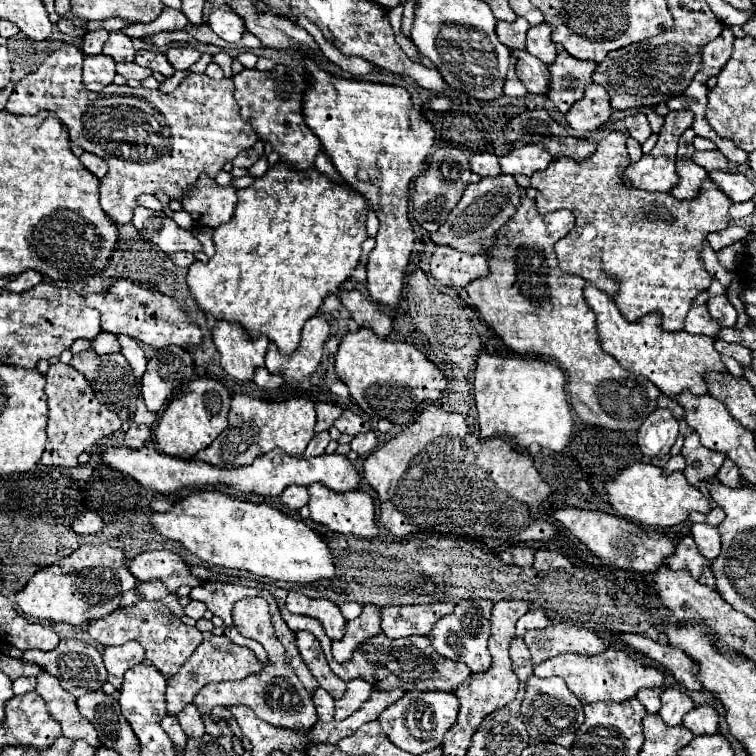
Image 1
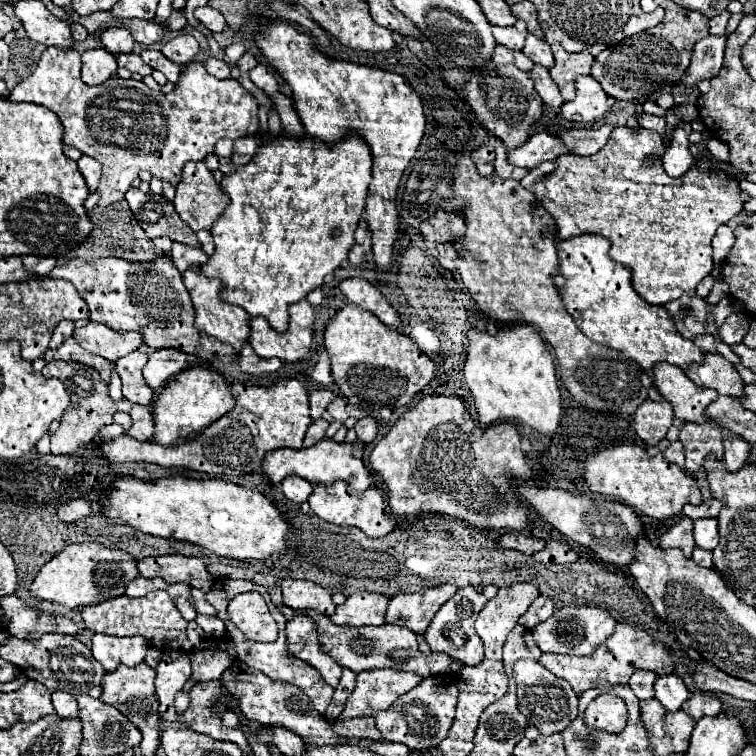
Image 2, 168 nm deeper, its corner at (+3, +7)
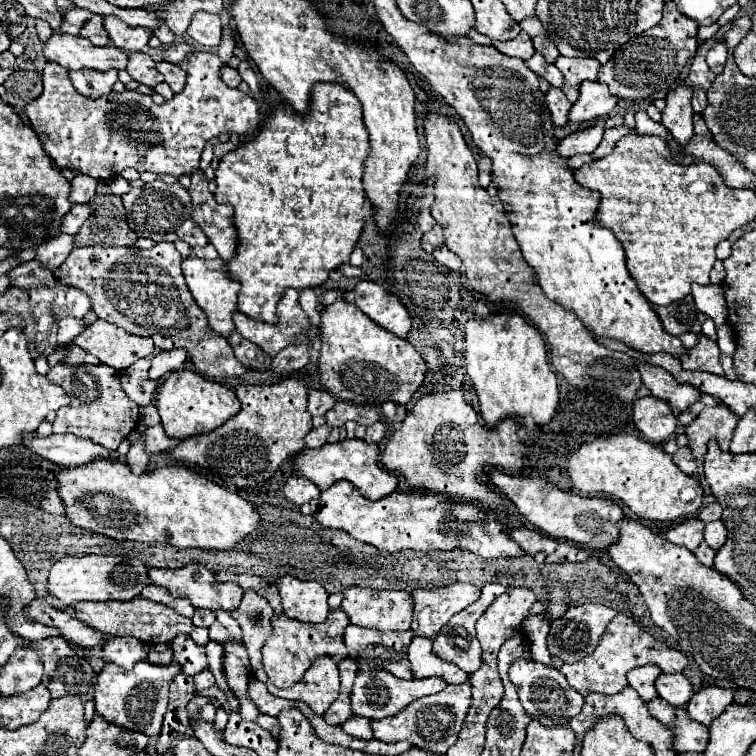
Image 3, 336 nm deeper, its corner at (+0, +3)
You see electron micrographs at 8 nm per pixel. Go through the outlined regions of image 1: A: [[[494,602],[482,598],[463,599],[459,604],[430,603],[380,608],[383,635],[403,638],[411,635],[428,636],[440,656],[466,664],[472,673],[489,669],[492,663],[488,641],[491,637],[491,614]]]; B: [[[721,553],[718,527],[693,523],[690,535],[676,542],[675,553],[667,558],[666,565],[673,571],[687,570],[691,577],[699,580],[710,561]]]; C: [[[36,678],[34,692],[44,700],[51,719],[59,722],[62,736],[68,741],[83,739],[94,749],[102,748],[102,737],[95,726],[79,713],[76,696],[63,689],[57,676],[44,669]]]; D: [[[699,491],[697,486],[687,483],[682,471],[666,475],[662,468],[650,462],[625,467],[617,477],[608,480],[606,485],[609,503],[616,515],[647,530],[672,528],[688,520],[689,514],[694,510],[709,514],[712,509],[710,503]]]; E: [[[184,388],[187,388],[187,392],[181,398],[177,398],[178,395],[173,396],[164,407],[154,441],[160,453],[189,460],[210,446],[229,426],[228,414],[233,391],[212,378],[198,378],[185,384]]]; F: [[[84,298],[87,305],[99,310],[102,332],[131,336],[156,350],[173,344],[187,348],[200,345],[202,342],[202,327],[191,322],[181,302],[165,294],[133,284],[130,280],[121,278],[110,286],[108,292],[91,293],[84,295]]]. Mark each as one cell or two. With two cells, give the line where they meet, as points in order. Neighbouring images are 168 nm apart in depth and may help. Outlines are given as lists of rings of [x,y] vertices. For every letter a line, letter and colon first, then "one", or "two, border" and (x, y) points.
A: two, border (455, 605), (450, 613), (441, 618), (432, 627), (429, 634)
B: two, border (691, 534), (700, 553), (710, 560)
C: one
D: one
E: one
F: one

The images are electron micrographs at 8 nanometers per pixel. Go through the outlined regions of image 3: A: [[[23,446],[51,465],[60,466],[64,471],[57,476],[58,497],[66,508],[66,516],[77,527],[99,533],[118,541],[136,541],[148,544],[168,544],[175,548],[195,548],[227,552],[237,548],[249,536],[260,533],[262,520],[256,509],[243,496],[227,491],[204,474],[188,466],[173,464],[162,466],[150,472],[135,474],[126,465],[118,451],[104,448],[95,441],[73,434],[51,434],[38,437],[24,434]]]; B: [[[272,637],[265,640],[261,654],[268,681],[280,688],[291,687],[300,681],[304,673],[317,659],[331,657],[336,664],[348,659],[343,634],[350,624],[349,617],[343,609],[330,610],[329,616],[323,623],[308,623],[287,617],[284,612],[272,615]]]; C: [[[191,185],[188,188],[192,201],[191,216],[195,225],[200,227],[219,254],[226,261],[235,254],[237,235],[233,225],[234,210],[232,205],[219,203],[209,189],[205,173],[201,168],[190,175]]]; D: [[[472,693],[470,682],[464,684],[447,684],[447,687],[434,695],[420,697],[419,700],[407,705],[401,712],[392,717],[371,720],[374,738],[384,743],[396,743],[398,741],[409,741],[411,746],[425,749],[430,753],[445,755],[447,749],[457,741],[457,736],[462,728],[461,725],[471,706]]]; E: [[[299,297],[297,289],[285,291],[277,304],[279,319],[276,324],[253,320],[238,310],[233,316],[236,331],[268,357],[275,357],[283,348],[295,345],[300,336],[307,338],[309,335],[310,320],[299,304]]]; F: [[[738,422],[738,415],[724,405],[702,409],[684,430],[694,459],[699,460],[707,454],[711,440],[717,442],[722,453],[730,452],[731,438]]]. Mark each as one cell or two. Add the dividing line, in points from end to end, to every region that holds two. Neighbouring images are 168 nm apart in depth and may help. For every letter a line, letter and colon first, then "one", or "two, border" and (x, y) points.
A: two, border (123, 462), (99, 459), (78, 466), (64, 468)
B: one
C: one
D: one
E: one
F: one

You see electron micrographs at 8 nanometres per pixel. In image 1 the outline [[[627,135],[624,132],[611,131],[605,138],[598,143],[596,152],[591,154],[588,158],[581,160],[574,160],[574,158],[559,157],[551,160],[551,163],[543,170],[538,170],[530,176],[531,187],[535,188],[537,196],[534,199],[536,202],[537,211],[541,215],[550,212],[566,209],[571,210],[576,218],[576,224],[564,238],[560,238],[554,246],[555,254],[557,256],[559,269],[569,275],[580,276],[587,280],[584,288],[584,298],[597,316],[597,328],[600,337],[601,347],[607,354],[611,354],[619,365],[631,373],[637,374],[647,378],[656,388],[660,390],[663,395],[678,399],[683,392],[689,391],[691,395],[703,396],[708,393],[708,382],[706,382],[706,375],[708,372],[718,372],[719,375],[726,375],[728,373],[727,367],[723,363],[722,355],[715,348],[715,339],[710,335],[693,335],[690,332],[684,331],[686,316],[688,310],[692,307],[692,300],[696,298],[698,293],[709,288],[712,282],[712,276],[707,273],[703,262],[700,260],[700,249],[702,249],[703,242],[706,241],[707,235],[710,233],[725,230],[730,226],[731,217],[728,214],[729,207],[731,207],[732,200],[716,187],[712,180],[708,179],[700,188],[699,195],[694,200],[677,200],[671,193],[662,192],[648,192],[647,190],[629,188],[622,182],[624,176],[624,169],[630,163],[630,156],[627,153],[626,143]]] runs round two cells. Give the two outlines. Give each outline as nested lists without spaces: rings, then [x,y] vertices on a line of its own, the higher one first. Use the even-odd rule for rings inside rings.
[[[611,131],[598,143],[596,152],[588,158],[552,159],[547,168],[530,176],[531,187],[537,192],[534,201],[541,215],[566,209],[571,210],[576,218],[575,226],[554,246],[560,270],[569,275],[580,276],[607,293],[627,320],[636,321],[648,314],[659,313],[662,330],[684,331],[692,300],[698,293],[708,289],[712,282],[712,276],[707,273],[700,260],[700,249],[707,235],[730,226],[731,217],[728,211],[732,200],[710,179],[703,183],[699,195],[689,201],[677,200],[671,193],[629,188],[621,179],[624,169],[630,163],[625,145],[626,137],[624,132]]]
[[[586,284],[584,298],[597,316],[603,351],[611,354],[625,370],[647,378],[663,395],[673,399],[678,399],[685,391],[694,396],[706,395],[709,387],[706,382],[707,373],[728,373],[722,355],[714,346],[715,339],[712,336],[662,330],[659,313],[648,314],[636,321],[627,320],[621,314],[617,303],[594,284]]]

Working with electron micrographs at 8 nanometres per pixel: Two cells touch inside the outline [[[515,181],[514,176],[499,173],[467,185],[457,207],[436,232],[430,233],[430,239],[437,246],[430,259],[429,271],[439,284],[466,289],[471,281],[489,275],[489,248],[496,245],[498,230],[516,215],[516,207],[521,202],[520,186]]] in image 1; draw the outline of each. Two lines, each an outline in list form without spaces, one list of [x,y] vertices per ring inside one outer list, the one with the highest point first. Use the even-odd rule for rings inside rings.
[[[499,173],[467,185],[457,207],[451,210],[436,232],[430,233],[430,239],[437,245],[451,246],[459,252],[488,253],[489,248],[496,245],[498,230],[516,215],[516,207],[521,202],[520,186],[515,181],[514,176]]]
[[[437,245],[431,256],[429,271],[445,287],[464,288],[475,279],[489,275],[488,253],[468,254],[447,245]]]

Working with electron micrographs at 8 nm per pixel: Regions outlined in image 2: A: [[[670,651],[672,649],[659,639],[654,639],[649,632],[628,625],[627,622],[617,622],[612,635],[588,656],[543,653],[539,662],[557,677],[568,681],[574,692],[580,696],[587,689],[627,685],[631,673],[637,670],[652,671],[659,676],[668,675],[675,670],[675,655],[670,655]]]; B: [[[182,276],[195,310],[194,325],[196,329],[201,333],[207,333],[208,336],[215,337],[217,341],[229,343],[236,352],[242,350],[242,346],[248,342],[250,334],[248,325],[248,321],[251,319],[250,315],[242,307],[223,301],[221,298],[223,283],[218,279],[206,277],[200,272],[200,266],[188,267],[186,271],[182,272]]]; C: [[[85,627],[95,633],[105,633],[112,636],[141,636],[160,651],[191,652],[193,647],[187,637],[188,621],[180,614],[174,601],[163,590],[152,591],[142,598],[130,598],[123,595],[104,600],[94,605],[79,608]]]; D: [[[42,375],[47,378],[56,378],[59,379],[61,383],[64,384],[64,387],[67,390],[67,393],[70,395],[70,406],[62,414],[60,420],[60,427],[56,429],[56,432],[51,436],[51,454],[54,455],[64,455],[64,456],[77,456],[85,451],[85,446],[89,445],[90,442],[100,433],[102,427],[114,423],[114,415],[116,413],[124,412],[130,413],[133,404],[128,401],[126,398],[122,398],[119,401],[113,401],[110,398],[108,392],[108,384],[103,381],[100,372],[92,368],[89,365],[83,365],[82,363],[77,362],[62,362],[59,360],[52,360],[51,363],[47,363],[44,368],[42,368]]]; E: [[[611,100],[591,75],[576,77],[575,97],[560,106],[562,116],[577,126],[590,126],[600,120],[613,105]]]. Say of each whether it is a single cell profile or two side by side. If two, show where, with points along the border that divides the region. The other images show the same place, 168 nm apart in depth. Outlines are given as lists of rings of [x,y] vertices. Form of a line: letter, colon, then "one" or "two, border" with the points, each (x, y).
A: one
B: one
C: one
D: one
E: one

